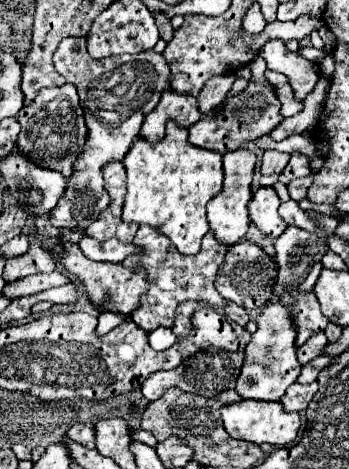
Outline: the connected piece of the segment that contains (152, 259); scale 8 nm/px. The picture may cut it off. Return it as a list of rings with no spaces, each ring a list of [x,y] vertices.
[[[140,226],[140,230],[136,232],[136,238],[134,238],[134,244],[138,244],[138,246],[142,246],[146,250],[144,256],[126,258],[122,264],[126,264],[128,268],[142,266],[146,270],[146,274],[148,274],[146,280],[154,282],[154,284],[160,284],[160,298],[142,298],[142,308],[146,308],[148,312],[146,314],[132,314],[130,316],[142,330],[152,332],[158,326],[172,328],[172,324],[174,324],[174,312],[186,300],[206,302],[210,306],[220,308],[236,324],[240,324],[240,326],[248,324],[248,312],[244,308],[236,306],[234,302],[228,302],[226,298],[222,298],[216,292],[216,288],[214,288],[214,278],[216,278],[218,266],[224,260],[224,254],[226,254],[228,246],[224,246],[220,240],[216,240],[216,236],[212,232],[208,232],[202,238],[202,250],[198,254],[194,254],[194,256],[180,254],[166,236],[162,236],[156,228],[152,230],[150,226]]]

